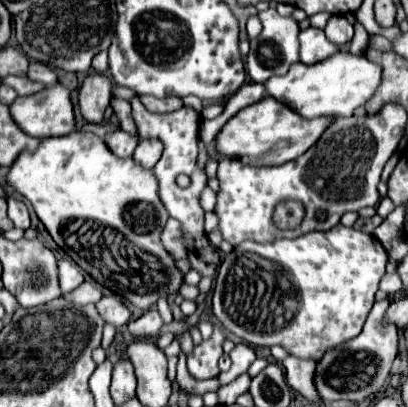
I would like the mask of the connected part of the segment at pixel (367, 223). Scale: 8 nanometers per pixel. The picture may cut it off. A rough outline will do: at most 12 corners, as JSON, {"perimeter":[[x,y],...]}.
{"perimeter":[[379,214],[373,218],[357,218],[355,230],[373,234],[383,222]]}

